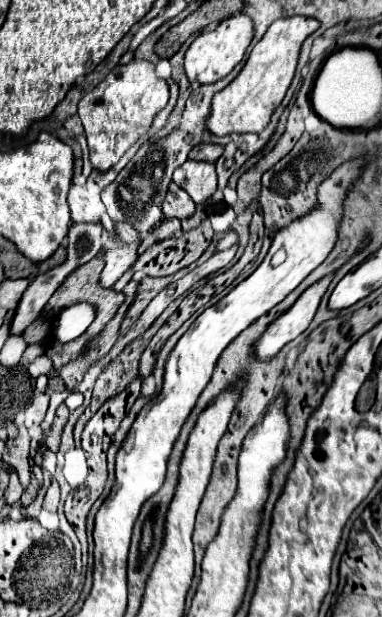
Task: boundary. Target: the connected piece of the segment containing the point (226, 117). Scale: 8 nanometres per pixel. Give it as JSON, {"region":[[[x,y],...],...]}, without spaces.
{"region":[[[283,17],[277,19],[263,39],[253,47],[249,53],[245,67],[241,73],[219,93],[213,97],[211,113],[205,121],[205,129],[211,135],[223,137],[231,133],[261,133],[273,111],[281,105],[285,91],[291,85],[297,59],[299,59],[299,49],[301,43],[319,27],[319,21],[313,17]]]}

